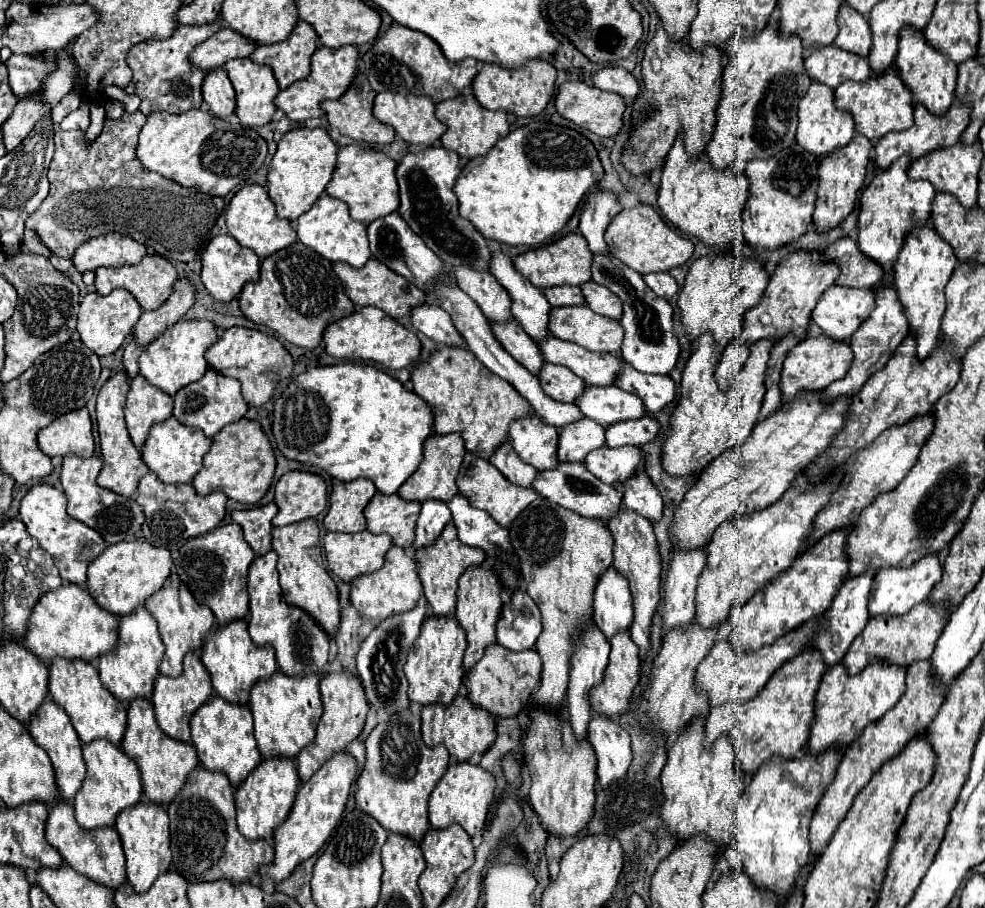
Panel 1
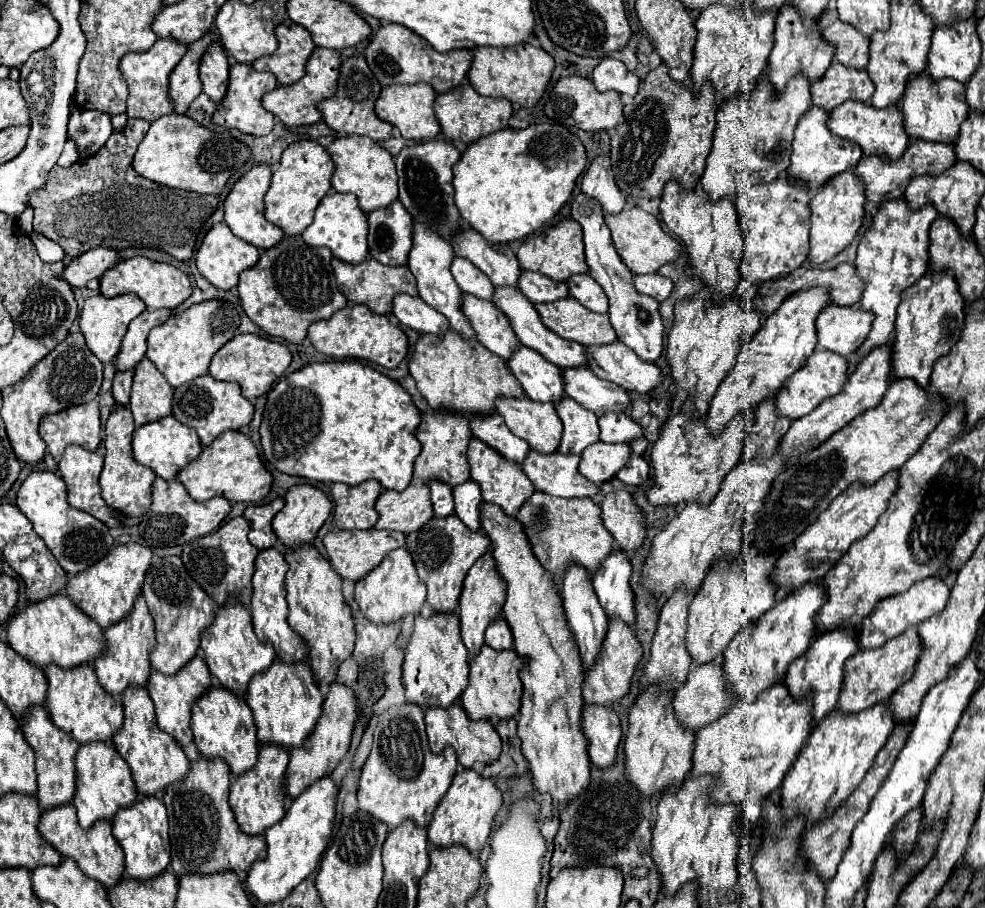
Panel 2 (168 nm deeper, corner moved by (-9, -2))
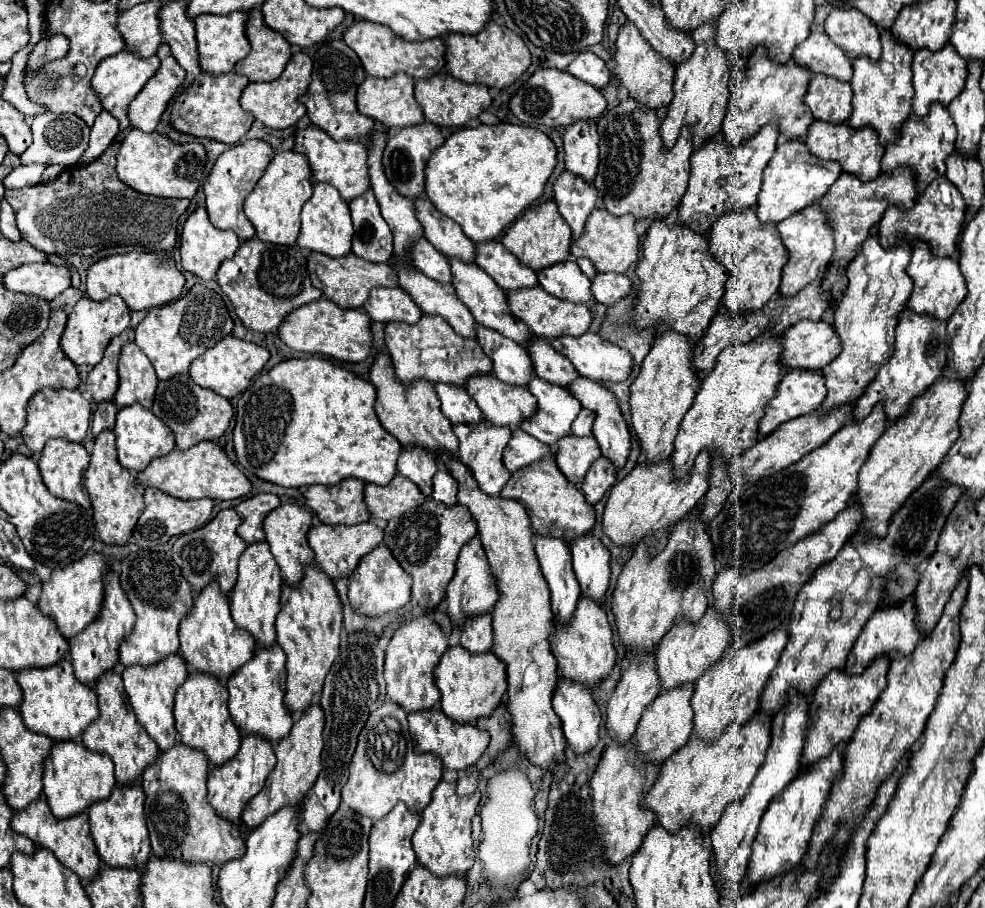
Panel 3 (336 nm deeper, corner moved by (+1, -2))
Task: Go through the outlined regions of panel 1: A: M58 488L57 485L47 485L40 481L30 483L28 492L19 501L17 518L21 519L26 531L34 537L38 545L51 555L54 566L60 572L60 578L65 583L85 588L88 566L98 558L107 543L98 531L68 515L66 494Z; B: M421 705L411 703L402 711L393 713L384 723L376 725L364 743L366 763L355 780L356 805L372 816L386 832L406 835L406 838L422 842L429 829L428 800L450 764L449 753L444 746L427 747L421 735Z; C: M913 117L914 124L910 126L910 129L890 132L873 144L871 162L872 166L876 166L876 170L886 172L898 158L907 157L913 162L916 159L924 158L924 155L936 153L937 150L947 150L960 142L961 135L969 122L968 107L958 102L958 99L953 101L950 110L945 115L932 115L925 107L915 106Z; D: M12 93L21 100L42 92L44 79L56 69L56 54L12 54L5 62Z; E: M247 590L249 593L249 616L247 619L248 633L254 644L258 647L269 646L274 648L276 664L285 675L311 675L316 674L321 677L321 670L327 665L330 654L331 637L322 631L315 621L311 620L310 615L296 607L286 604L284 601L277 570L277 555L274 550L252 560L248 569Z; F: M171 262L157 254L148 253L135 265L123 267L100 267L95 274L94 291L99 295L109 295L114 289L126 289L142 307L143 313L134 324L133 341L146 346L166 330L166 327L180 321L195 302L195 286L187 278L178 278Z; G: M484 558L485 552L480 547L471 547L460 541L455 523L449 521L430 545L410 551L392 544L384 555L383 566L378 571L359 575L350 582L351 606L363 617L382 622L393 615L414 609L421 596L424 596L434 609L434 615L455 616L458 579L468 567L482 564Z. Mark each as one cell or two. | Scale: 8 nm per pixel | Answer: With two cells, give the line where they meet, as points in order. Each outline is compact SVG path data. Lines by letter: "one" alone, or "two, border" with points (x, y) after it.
A: one
B: one
C: one
D: one
E: one
F: two, border (178, 278), (174, 282), (169, 296), (160, 306), (143, 311)
G: two, border (411, 551), (412, 558), (417, 565), (417, 579), (421, 584), (423, 595)

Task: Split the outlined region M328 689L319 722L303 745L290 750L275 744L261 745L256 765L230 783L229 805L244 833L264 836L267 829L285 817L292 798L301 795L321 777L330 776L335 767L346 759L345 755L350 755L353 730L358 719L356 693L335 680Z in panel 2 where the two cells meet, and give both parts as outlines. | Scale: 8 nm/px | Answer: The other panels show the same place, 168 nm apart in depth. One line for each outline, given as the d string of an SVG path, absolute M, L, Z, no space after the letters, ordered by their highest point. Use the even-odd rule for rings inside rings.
M333 680L328 686L329 693L325 696L319 722L316 722L315 730L303 745L290 749L290 762L285 776L286 791L289 798L295 798L307 790L310 785L330 776L335 767L350 755L353 730L358 719L356 706L356 693L351 687L347 687L339 681Z
M275 744L261 745L256 765L230 783L229 805L244 833L264 836L267 829L285 817L291 802L285 782L289 762L290 750Z

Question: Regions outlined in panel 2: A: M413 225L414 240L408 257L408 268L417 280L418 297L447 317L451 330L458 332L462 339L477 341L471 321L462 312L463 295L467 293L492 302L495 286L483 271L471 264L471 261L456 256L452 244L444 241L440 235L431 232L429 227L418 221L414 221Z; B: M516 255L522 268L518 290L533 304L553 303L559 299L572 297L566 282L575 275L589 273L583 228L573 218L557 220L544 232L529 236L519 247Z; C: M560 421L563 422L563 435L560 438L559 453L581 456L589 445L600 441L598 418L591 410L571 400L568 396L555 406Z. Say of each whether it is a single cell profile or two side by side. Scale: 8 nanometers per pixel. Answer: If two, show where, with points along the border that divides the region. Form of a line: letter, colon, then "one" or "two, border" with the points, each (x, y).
A: two, border (456, 256), (450, 264), (450, 273), (455, 283), (464, 292)
B: two, border (522, 270), (536, 271), (555, 280), (565, 282)
C: one

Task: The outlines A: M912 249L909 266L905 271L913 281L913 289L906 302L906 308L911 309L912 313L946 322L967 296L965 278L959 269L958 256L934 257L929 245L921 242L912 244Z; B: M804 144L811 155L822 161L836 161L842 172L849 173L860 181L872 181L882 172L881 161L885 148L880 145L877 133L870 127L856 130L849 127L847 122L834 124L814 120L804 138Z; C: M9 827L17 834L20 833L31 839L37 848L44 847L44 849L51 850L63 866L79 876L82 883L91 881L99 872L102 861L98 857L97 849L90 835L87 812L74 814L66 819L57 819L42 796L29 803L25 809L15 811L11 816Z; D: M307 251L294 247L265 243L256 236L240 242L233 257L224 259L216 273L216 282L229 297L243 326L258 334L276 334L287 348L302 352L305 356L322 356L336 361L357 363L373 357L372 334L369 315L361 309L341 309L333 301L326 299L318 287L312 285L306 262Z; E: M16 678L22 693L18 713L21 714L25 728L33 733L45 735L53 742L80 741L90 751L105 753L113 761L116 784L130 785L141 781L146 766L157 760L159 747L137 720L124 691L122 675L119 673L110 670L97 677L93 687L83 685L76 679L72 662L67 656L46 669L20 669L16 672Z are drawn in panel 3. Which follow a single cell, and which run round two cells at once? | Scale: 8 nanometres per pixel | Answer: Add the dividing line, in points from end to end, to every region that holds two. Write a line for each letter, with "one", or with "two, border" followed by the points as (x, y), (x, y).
A: one
B: one
C: one
D: two, border (323, 296), (293, 308), (278, 325), (276, 333)
E: two, border (93, 687), (96, 692), (98, 715), (84, 729), (80, 735), (80, 740)

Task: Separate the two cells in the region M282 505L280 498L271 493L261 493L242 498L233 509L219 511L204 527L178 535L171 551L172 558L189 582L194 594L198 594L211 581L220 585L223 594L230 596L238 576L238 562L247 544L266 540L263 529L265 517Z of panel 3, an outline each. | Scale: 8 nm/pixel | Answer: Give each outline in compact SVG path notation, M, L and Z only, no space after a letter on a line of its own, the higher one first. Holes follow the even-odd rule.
M271 493L242 498L239 505L234 507L240 518L239 528L237 528L239 537L242 537L248 544L266 540L263 529L264 519L281 505L280 498Z
M235 508L219 511L204 527L178 535L171 551L172 558L181 569L183 578L189 582L194 594L198 594L211 581L220 585L223 594L230 596L238 576L238 562L247 544L237 534L240 518Z

